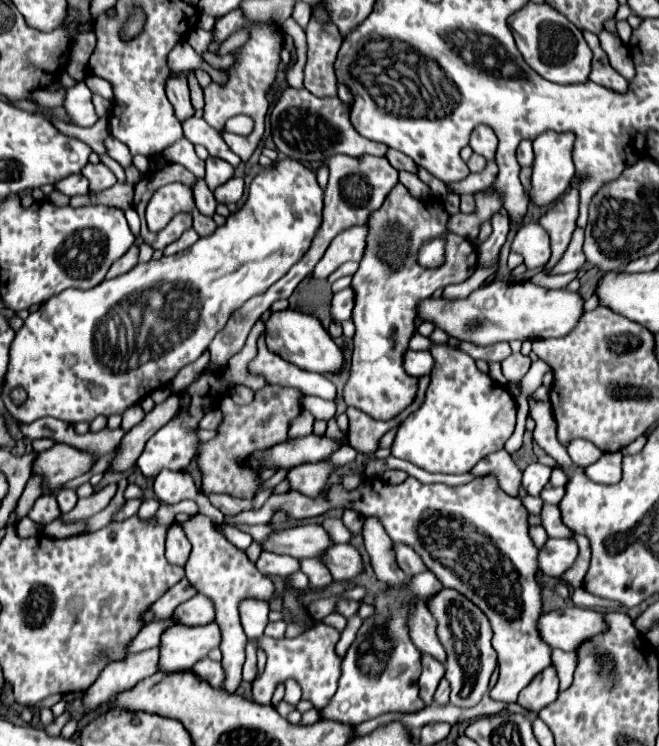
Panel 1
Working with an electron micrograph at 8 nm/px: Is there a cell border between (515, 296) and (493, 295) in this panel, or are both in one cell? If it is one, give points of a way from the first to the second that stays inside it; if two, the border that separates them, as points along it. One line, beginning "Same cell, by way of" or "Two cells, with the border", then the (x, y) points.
Same cell, by way of (514, 308), (501, 301)

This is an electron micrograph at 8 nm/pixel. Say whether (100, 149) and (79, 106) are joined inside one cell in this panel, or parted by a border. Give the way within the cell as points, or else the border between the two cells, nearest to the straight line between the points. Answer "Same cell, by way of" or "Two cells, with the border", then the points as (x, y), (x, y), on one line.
Two cells, with the border (69, 123), (72, 123), (74, 126), (90, 127), (93, 126), (99, 120), (99, 117)

